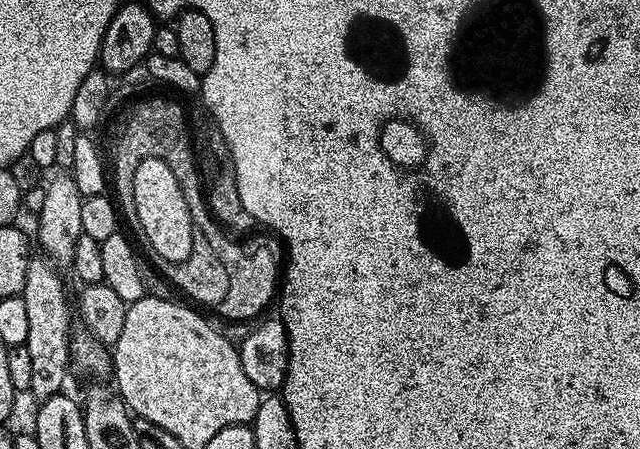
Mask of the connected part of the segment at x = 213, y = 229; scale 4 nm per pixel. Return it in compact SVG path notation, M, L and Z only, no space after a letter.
M204 192L197 197L188 197L188 203L187 211L191 211L193 220L193 241L201 241L201 237L204 237L213 257L219 259L223 265L222 269L213 269L213 285L217 285L217 293L213 293L213 304L209 309L229 321L249 321L257 316L260 318L266 312L264 309L268 307L269 300L272 297L274 300L278 292L279 278L283 273L282 266L273 265L272 259L264 257L261 253L249 254L239 242L232 241L237 239L230 236L213 220L212 213L208 212Z

